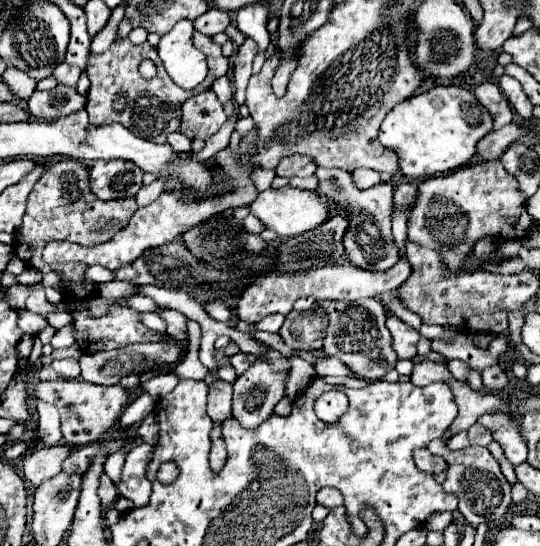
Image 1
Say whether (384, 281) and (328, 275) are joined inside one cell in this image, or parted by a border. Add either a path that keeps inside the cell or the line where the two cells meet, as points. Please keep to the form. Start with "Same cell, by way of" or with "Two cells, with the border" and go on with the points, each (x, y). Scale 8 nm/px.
Same cell, by way of (356, 282)

